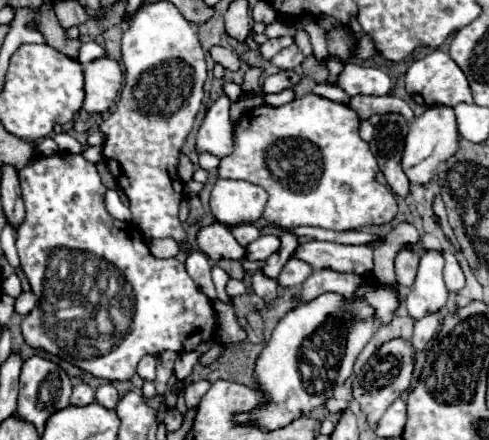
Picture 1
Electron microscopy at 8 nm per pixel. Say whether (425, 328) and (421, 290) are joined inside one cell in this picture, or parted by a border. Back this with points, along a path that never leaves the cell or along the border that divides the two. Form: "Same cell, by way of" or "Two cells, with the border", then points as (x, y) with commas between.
Two cells, with the border (415, 321), (419, 320), (420, 318), (423, 318), (424, 316), (426, 316), (426, 314), (442, 311)

